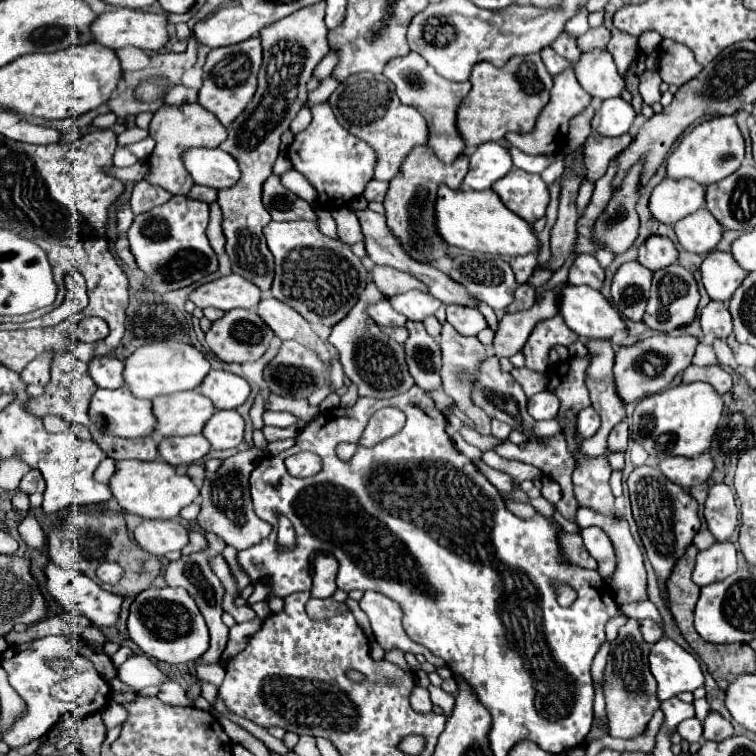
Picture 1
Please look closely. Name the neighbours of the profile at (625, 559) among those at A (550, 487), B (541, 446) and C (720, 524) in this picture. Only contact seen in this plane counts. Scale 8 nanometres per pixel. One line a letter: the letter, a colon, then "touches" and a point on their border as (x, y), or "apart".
A: apart
B: touches (576, 514)
C: apart

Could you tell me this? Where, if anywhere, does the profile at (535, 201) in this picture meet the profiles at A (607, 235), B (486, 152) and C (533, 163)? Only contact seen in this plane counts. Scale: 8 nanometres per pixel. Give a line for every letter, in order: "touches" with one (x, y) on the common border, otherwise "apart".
A: apart
B: touches (500, 178)
C: touches (527, 171)

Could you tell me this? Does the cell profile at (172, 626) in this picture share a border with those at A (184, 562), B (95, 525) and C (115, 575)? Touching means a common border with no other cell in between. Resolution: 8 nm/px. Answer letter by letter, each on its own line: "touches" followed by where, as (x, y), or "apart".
A: touches (200, 613)
B: touches (141, 591)
C: apart

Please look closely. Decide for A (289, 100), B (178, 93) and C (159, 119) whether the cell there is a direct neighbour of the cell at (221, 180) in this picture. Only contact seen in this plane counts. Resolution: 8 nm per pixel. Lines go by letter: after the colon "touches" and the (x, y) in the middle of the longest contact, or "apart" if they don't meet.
A: touches (238, 165)
B: apart
C: touches (184, 162)

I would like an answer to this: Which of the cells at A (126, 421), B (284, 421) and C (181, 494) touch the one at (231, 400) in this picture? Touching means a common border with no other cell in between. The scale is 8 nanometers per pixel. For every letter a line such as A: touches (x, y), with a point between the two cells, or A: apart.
A: apart
B: apart
C: apart

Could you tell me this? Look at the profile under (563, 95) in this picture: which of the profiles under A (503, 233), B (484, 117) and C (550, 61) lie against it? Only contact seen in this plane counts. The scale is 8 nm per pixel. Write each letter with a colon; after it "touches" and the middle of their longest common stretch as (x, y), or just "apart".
A: apart
B: touches (537, 117)
C: touches (562, 70)

